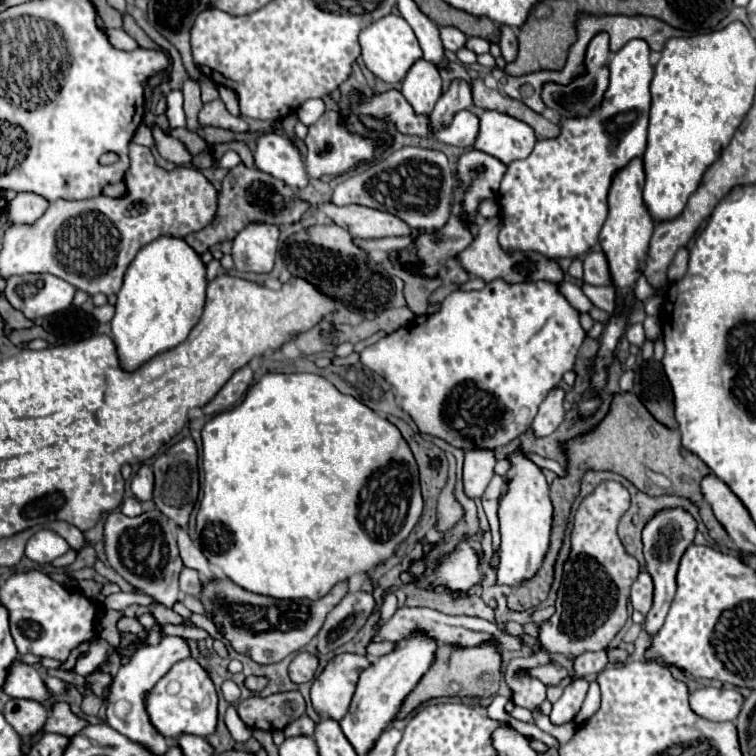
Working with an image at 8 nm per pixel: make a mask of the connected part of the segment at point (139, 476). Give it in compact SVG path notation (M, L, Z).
M141 466L131 478L131 490L137 500L151 500L153 496L153 470L149 466Z

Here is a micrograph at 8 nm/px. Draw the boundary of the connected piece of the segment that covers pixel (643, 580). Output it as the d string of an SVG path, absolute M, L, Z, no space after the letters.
M643 570L631 586L631 604L641 614L647 614L651 608L651 600L653 600L653 582L651 576Z

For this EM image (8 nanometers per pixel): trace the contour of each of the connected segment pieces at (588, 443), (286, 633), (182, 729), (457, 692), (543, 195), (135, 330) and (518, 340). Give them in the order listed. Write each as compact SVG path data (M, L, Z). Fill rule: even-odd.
M633 392L615 394L613 402L611 402L611 408L605 414L605 418L589 434L583 434L583 436L577 436L577 438L569 440L565 456L567 456L567 476L557 476L551 484L551 502L553 502L555 512L553 512L553 528L551 528L549 550L547 550L547 554L543 558L543 564L537 570L537 574L513 588L513 592L509 594L509 608L531 610L547 598L547 592L549 592L551 582L553 582L553 562L555 562L555 556L561 548L567 516L569 516L573 500L579 494L581 476L587 470L613 470L613 472L625 476L631 484L635 484L635 488L639 488L641 492L647 492L647 494L671 492L671 494L677 494L677 496L691 498L701 508L701 518L709 528L709 536L719 546L733 548L733 542L731 542L729 534L717 522L717 518L713 516L709 506L703 502L701 492L699 492L701 478L709 474L707 464L703 464L703 460L699 456L695 456L693 452L685 450L683 444L681 444L679 430L671 430L671 428L663 426L661 422L657 422ZM661 476L669 482L669 486L663 486L657 480Z
M215 578L201 582L201 592L197 600L203 604L207 612L213 614L211 616L213 624L235 652L249 656L253 662L261 666L267 666L267 664L277 664L285 656L301 650L319 632L327 612L331 612L331 608L337 606L345 594L347 594L347 582L339 582L331 588L329 594L325 594L315 602L277 600L277 598L247 592L231 580Z
M185 658L173 664L171 670L155 684L155 694L145 694L145 710L151 724L167 740L173 740L181 734L209 736L217 726L217 690L209 672L203 670L195 658Z
M439 644L431 668L413 688L413 692L403 700L397 718L405 718L419 704L439 696L449 696L449 698L459 696L459 698L479 698L479 700L495 696L501 682L499 668L501 668L501 656L493 644L481 644L479 648L451 648L451 646Z
M629 40L619 52L611 56L611 84L603 96L599 110L595 110L587 118L563 118L559 138L539 140L529 158L511 162L507 166L497 196L503 220L503 228L499 232L499 244L503 246L503 250L535 250L559 260L583 256L597 244L601 226L607 218L607 190L613 174L631 158L643 156L647 148L647 122L651 110L649 84L653 78L649 56L651 48L645 40Z
M159 236L145 244L125 272L111 320L121 366L135 370L155 354L181 344L203 314L205 288L205 264L183 238Z
M493 280L489 284L485 284L485 288L481 290L455 290L451 292L439 306L439 310L435 314L425 314L425 316L415 316L407 326L395 330L393 334L387 334L385 338L381 338L379 342L375 342L373 346L367 346L361 352L361 364L371 368L373 372L381 374L393 388L395 388L395 400L397 406L403 408L413 422L417 424L417 428L425 434L433 434L437 438L443 438L445 442L449 442L455 448L461 450L473 450L473 448L499 448L499 446L507 446L511 440L519 438L533 422L539 404L543 402L543 398L547 396L549 390L553 390L563 374L567 370L573 370L575 366L575 358L577 352L581 348L581 342L585 338L585 330L581 328L579 322L579 312L567 302L567 298L563 298L563 294L559 292L557 284L551 282L521 282L521 284L509 284L505 280Z

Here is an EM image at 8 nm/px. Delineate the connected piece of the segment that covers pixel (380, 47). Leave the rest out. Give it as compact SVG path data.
M387 14L387 16L375 20L373 24L369 24L365 30L361 30L359 44L361 44L361 56L363 56L365 66L377 78L391 82L391 84L401 82L405 78L407 70L411 68L411 64L423 56L411 26L399 14Z

